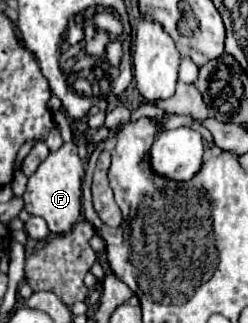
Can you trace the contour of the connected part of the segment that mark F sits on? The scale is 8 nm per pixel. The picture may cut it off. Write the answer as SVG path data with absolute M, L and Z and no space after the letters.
M73 142L63 144L59 150L51 152L45 158L45 162L37 168L33 176L29 176L27 190L23 194L25 210L33 216L45 218L53 234L65 234L77 222L81 212L81 176L83 174L85 174L85 164L77 154L77 146Z

